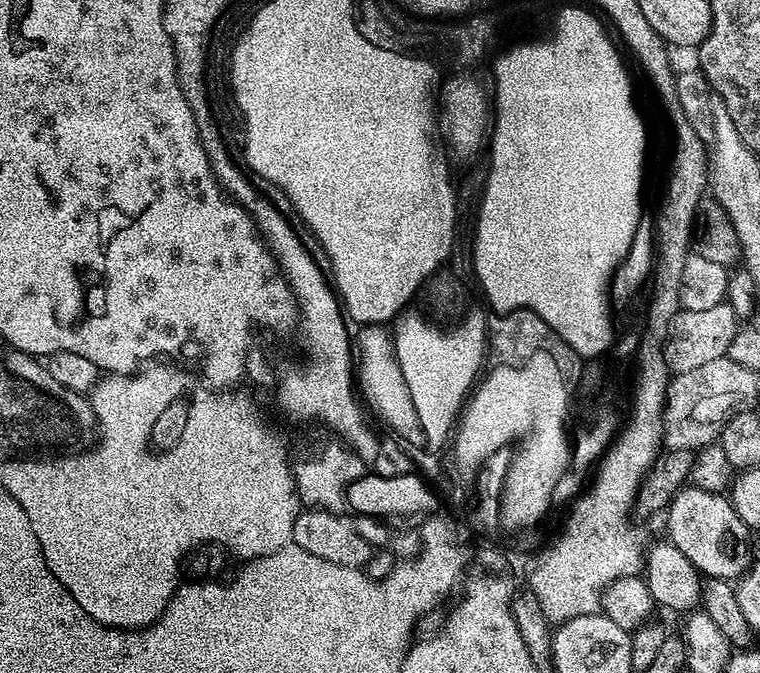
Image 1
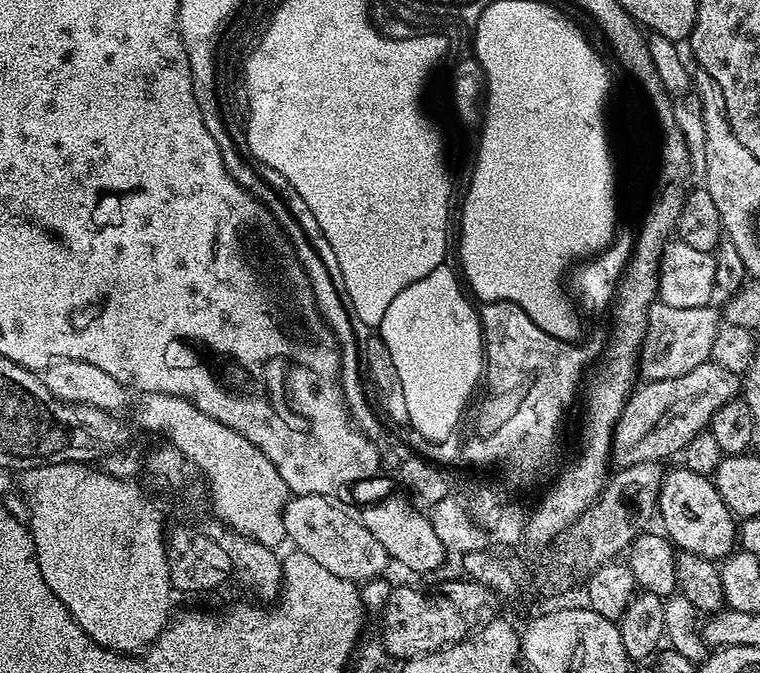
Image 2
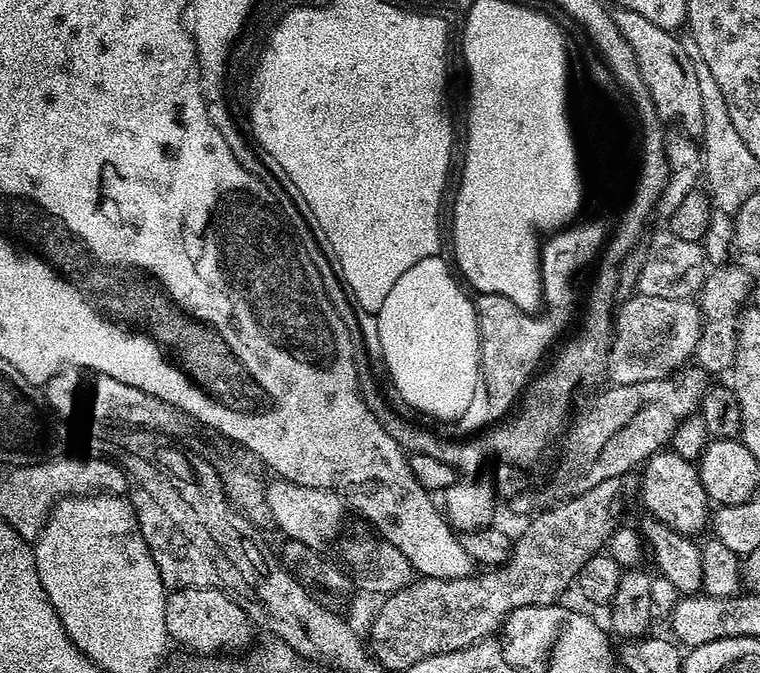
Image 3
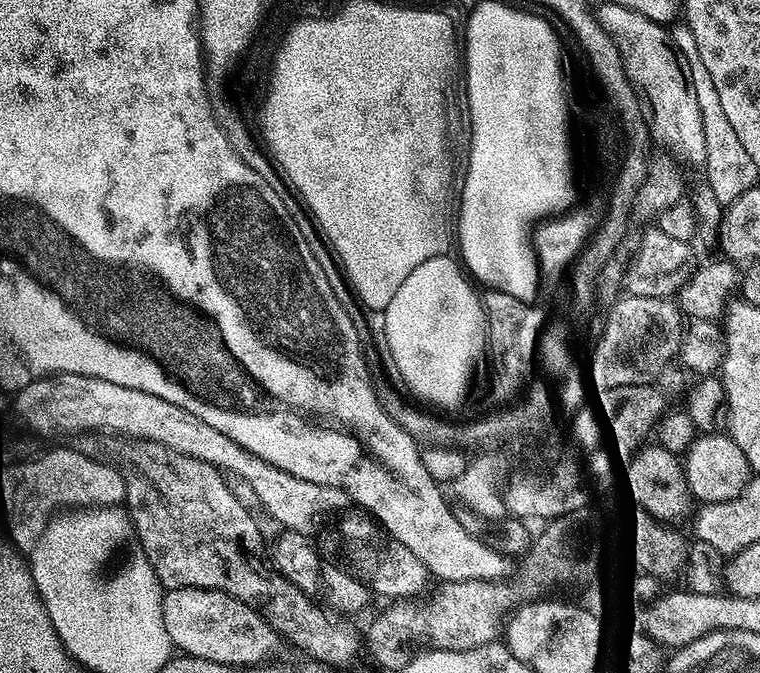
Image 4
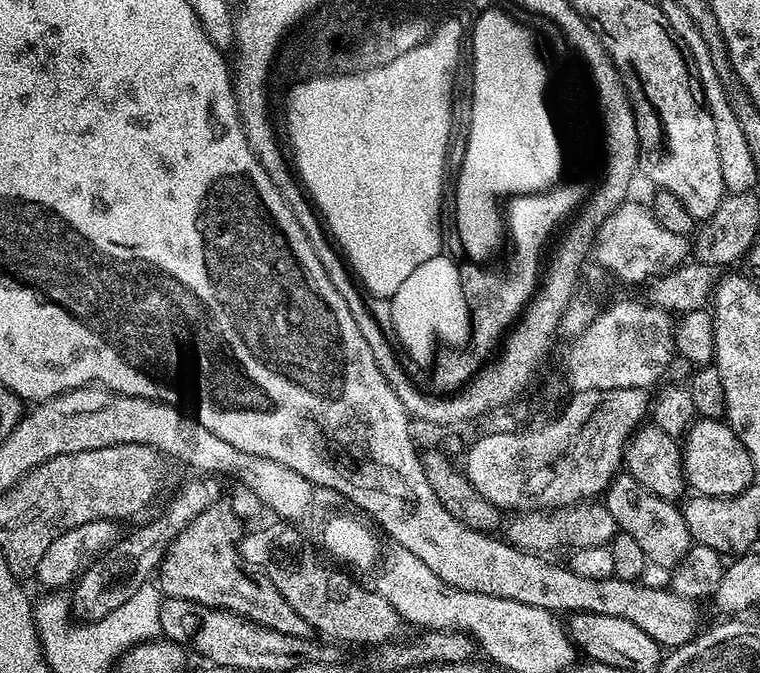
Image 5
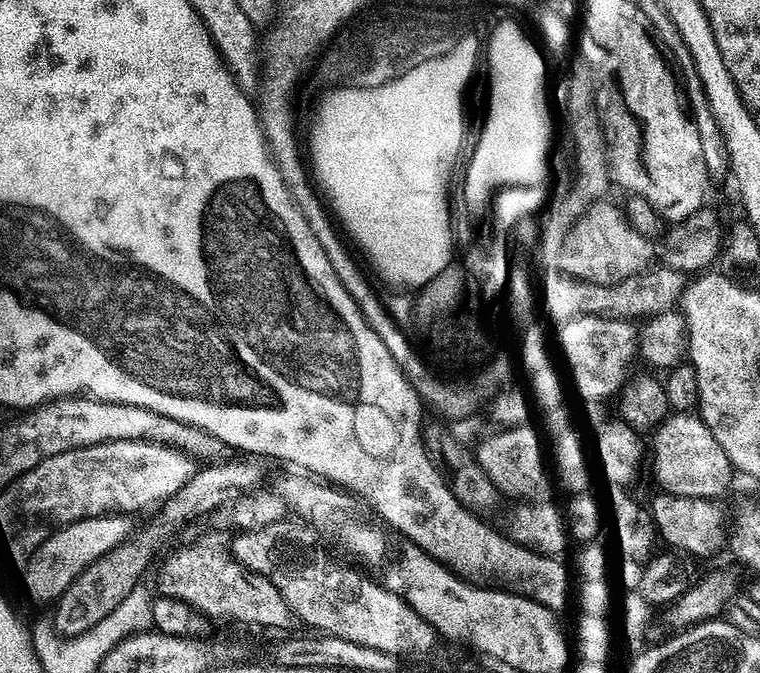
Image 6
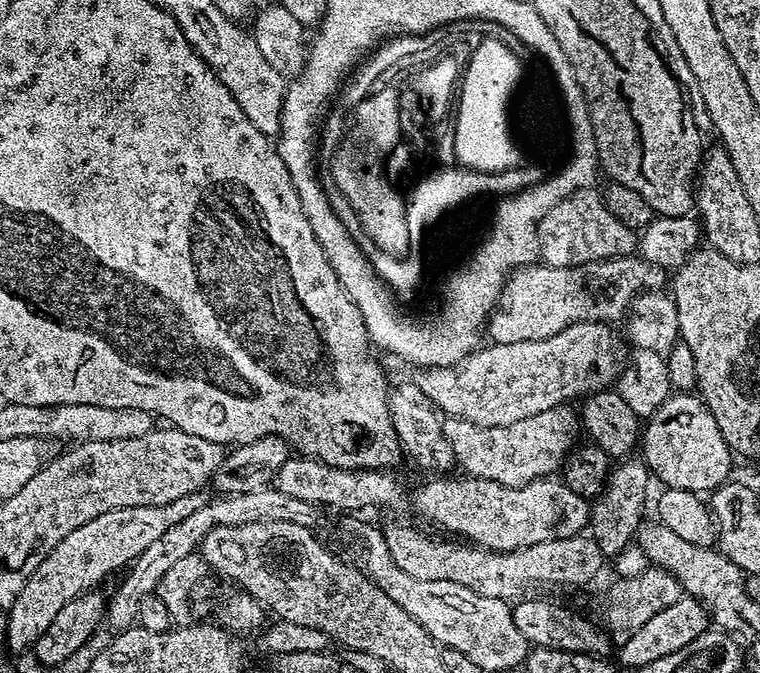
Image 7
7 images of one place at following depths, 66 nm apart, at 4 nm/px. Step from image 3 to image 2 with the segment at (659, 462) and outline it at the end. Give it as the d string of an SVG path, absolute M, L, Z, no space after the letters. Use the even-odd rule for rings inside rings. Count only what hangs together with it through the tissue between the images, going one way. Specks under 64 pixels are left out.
M683 466L677 468L665 473L660 488L657 517L662 524L661 531L679 551L719 561L733 551L738 540L738 524L733 512L724 504L709 477Z

